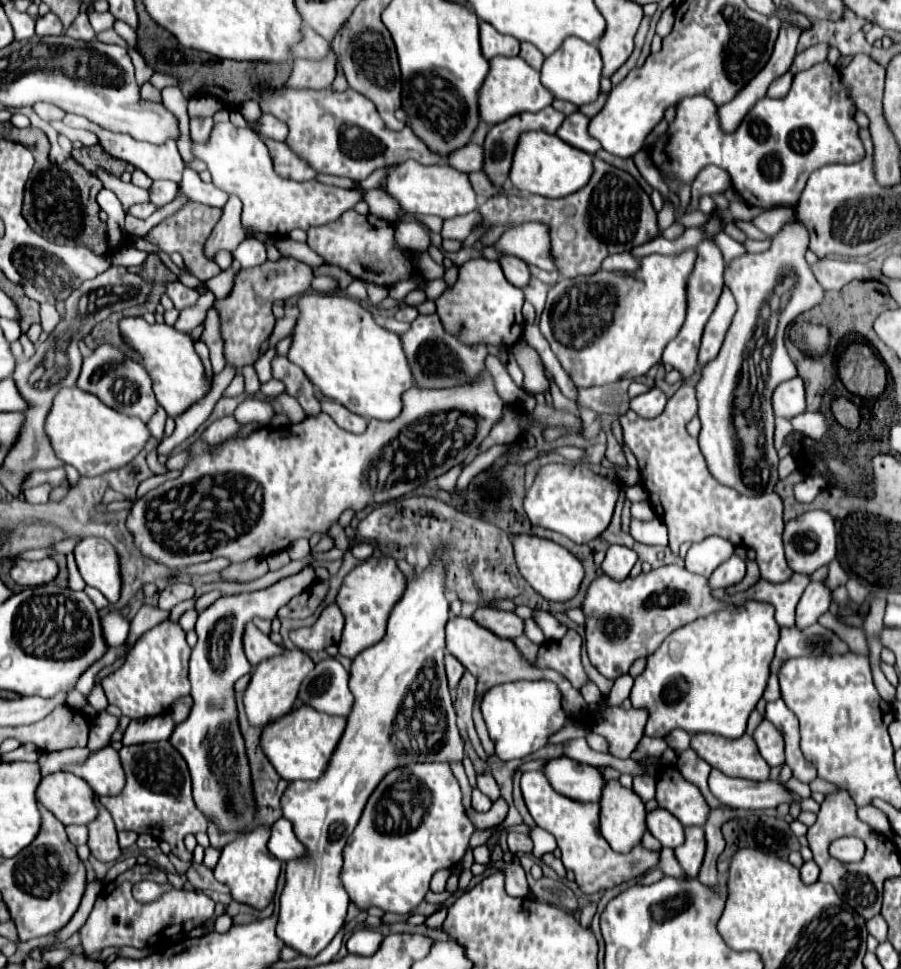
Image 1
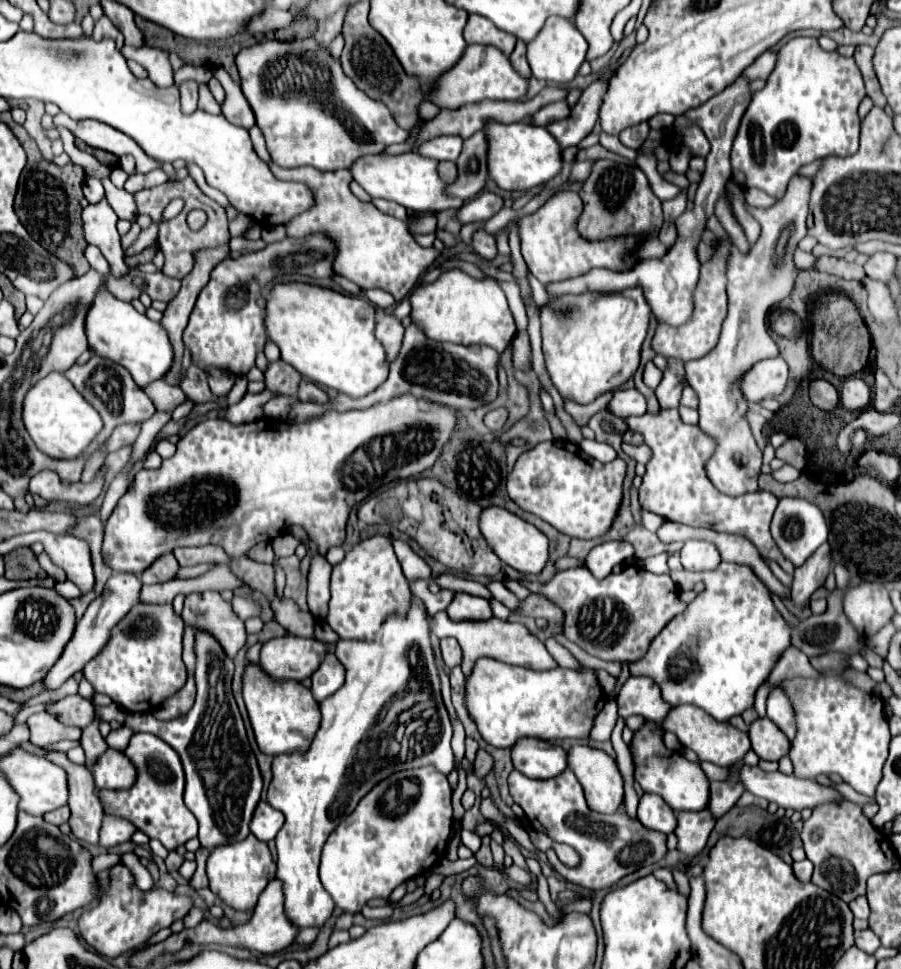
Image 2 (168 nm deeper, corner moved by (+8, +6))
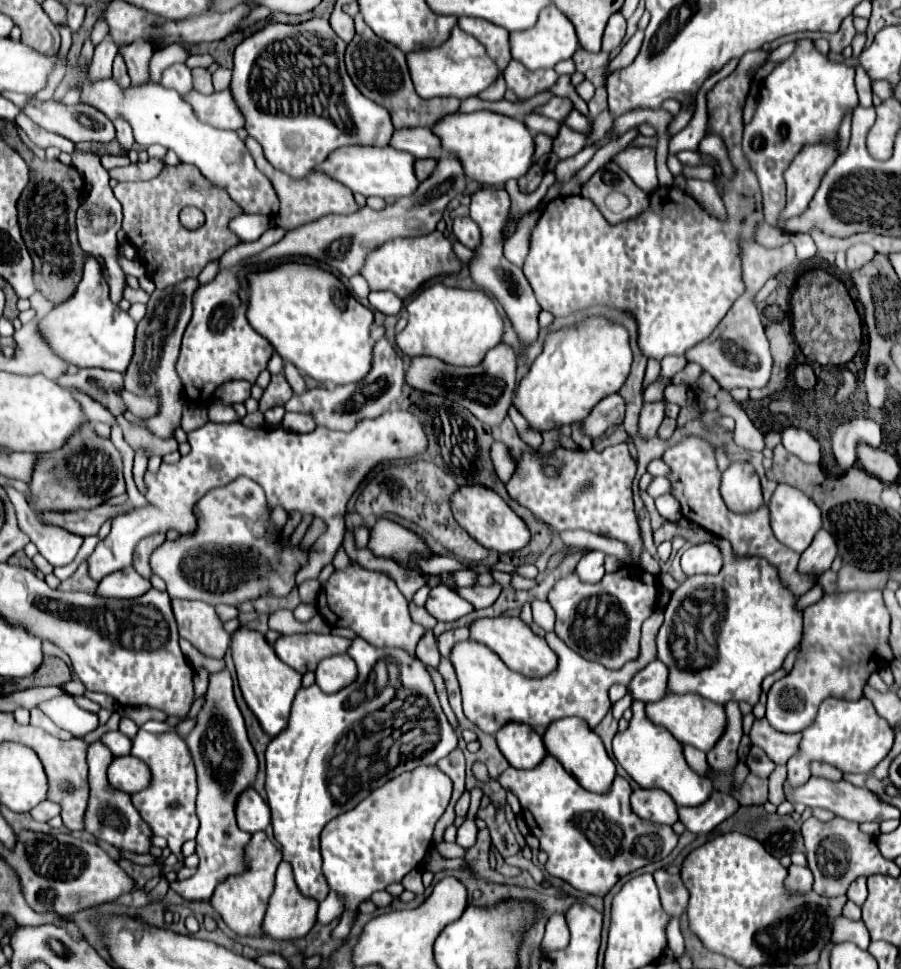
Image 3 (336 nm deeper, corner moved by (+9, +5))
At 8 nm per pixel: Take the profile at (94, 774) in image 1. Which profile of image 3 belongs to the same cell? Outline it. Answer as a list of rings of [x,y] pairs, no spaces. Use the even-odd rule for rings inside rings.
[[[132,755],[114,757],[112,763],[108,765],[108,781],[114,789],[132,795],[148,787],[148,781],[150,781],[148,765],[144,765],[140,759]]]

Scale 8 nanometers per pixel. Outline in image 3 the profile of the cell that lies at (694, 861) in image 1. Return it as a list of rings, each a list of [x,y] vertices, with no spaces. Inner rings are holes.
[[[714,791],[704,805],[678,807],[678,817],[684,823],[686,831],[700,835],[700,833],[710,833],[716,825],[720,825],[724,819],[736,813],[736,809],[738,803],[732,795],[722,795]]]

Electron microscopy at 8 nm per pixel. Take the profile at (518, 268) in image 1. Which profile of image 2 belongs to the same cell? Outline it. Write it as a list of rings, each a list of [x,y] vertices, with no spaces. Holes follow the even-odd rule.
[[[475,230],[473,232],[473,238],[471,238],[471,248],[477,256],[481,258],[495,258],[497,256],[497,248],[495,248],[495,238],[491,234],[487,234],[485,230]]]

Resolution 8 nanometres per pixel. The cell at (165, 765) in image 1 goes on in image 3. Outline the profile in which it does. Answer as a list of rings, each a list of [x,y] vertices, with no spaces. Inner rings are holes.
[[[138,731],[136,737],[132,739],[132,755],[142,759],[152,773],[150,785],[132,795],[132,803],[142,815],[142,819],[148,823],[150,831],[154,835],[160,835],[168,841],[168,849],[180,857],[182,861],[182,845],[188,839],[194,839],[198,833],[198,817],[194,811],[194,801],[196,801],[196,773],[192,765],[192,757],[188,753],[188,747],[184,747],[184,741],[176,733],[148,733],[148,731]]]

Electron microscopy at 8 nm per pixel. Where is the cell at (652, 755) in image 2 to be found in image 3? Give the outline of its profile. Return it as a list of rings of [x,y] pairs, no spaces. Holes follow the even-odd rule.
[[[632,703],[632,719],[624,733],[616,733],[614,757],[624,767],[624,771],[644,789],[662,789],[666,791],[678,807],[698,807],[712,795],[712,781],[704,775],[698,775],[686,763],[682,755],[682,744],[664,727],[654,725],[644,711],[644,703]]]

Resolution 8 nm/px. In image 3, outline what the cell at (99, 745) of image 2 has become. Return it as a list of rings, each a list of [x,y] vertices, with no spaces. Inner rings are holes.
[[[96,741],[88,747],[90,803],[88,803],[88,813],[86,813],[86,831],[92,833],[94,837],[114,845],[116,849],[124,849],[124,851],[132,851],[132,853],[148,853],[152,831],[144,825],[140,813],[136,811],[136,807],[130,801],[130,795],[110,787],[110,783],[106,779],[106,769],[112,759],[114,759],[114,755],[100,741]]]

